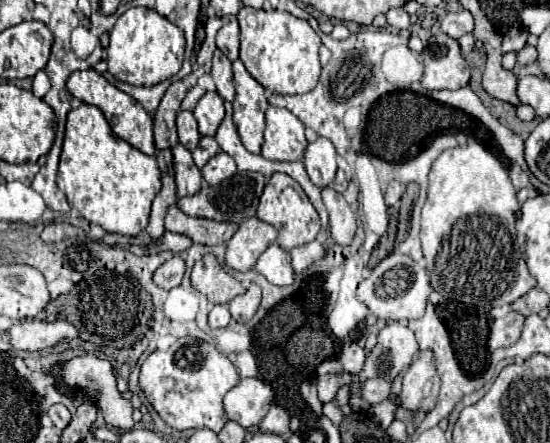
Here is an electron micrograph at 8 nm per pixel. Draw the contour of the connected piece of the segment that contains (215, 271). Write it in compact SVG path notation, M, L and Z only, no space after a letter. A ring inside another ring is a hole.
M212 253L196 261L192 269L192 287L208 297L210 303L228 303L232 297L242 295L244 287L232 275L228 275Z

